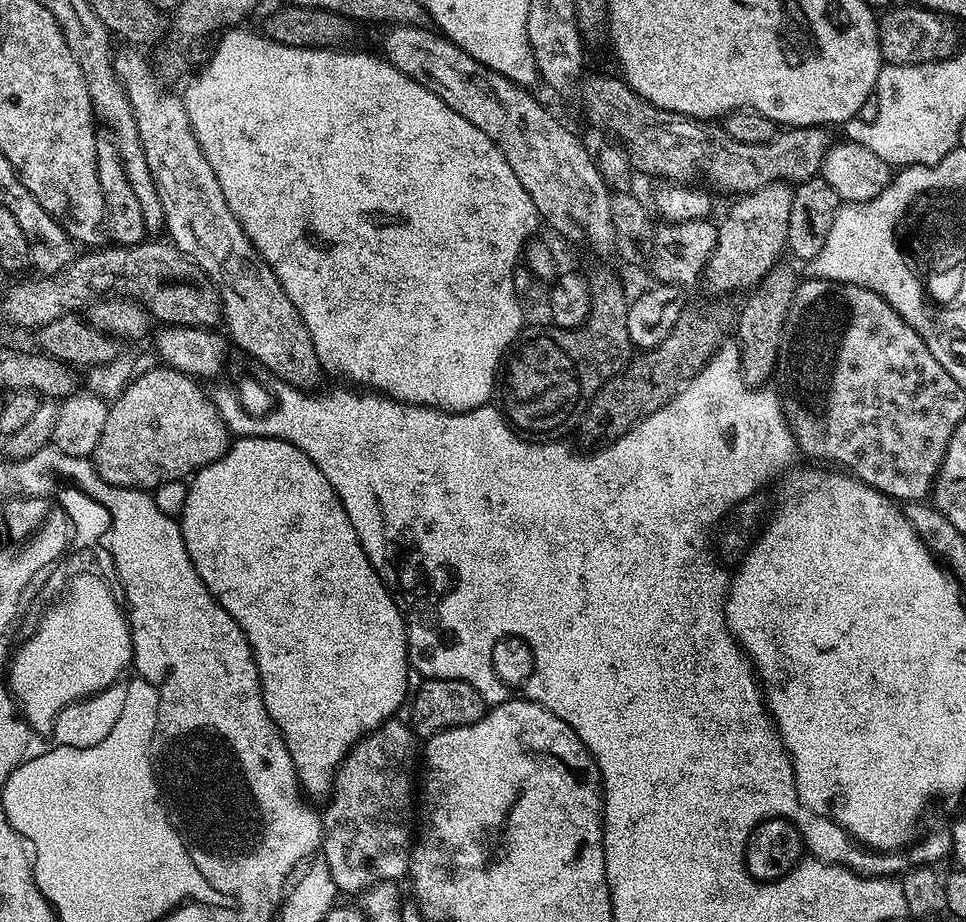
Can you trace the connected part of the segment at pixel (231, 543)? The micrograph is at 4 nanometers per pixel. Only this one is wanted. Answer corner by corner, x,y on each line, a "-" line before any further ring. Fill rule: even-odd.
246,436
237,441
237,444
235,441
213,464
199,469
191,477
192,485
189,486
188,497
184,500
184,517
179,517
178,520
180,537
186,542
186,550
190,554
190,562
194,562
194,570
198,570
202,582
212,592
213,598
232,615
234,622
244,631
248,645
252,647
252,657
258,666
264,695
264,711
270,714
290,750
290,758
296,767
301,789
309,797
323,797
331,789
332,777
349,750
369,732
393,719
399,713
396,711
403,704
405,707
409,699
410,665
406,616
403,611
400,613
395,598
388,593
389,585
374,570
354,526
350,526
350,518
334,486
326,482
326,474
322,474
322,470
318,470
318,466
314,466
314,462
310,462
310,458
306,458
306,454
298,450
298,446
285,440
278,440
274,436

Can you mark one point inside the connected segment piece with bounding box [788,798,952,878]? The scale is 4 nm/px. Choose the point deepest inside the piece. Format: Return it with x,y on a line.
825,840

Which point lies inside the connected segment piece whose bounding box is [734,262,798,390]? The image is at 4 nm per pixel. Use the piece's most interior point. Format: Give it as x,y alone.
759,325

